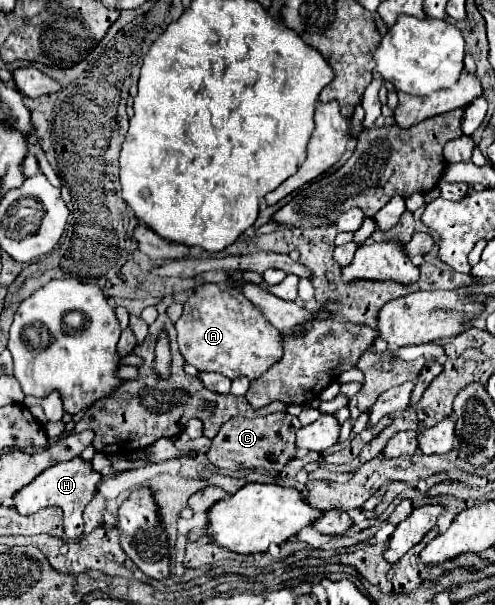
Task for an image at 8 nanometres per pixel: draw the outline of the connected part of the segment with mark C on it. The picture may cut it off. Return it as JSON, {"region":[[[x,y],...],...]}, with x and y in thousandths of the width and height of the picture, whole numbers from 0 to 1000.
{"region":[[[558,681],[529,691],[465,691],[432,721],[416,754],[440,774],[533,774],[541,780],[570,777],[594,757],[598,714],[606,707],[606,694],[582,681]]]}

